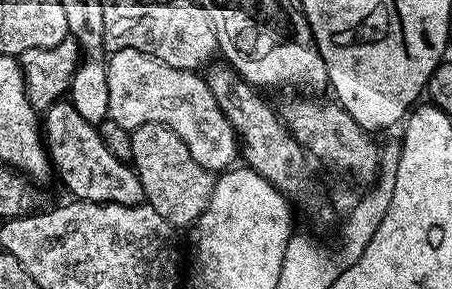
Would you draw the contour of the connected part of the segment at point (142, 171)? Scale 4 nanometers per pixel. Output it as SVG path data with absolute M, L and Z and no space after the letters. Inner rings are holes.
M144 124L132 129L131 167L145 191L144 203L153 207L159 218L177 230L196 224L213 193L215 176L191 158L191 150L187 150L175 130L162 124Z

